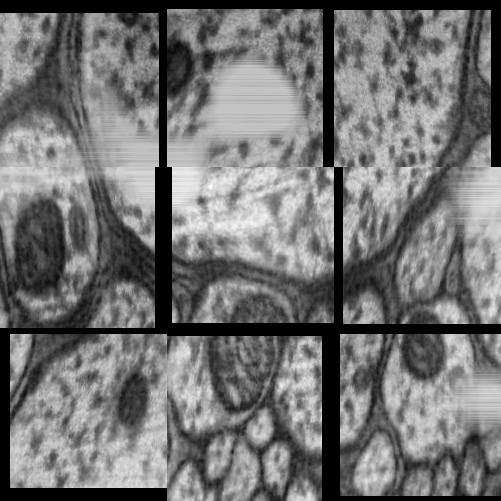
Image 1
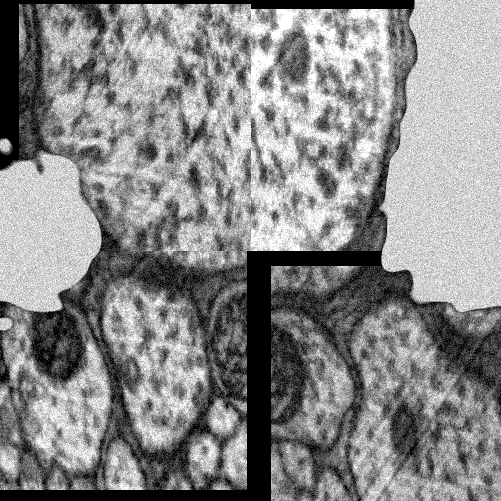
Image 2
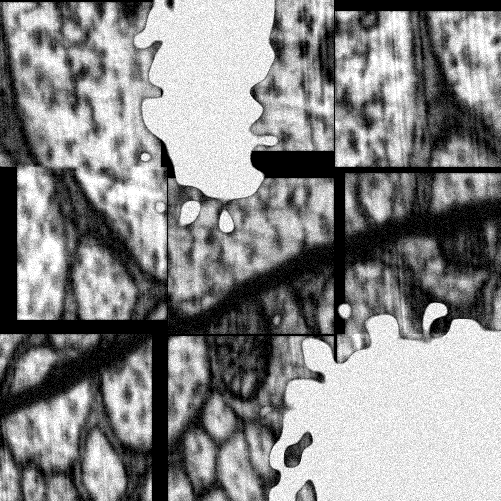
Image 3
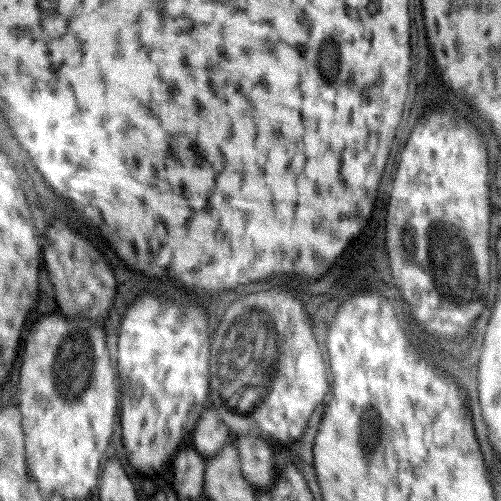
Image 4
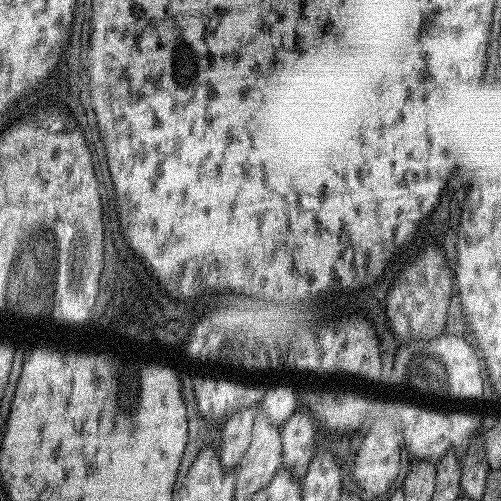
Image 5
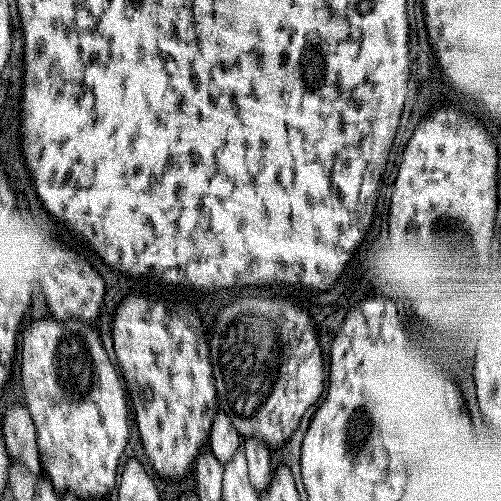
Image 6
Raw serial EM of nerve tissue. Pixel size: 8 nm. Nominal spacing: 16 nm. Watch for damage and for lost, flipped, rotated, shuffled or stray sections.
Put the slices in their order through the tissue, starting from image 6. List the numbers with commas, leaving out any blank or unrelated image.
6, 3, 4, 1, 5, 2

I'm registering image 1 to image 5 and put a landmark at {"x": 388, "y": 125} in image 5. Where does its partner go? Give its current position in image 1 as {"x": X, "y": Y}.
{"x": 384, "y": 116}

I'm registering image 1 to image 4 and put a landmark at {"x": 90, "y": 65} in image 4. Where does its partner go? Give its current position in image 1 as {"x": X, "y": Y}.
{"x": 381, "y": 75}

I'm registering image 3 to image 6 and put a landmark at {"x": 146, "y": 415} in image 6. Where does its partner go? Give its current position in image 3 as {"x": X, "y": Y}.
{"x": 112, "y": 386}

